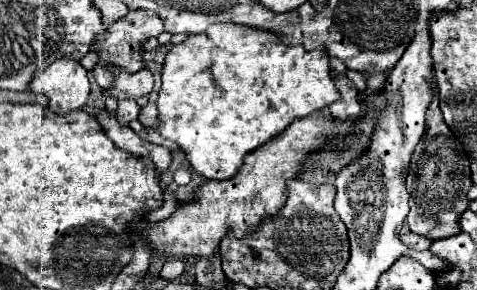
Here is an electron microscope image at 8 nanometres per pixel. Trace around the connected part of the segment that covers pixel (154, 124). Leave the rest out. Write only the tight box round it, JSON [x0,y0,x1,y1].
[138,101,158,129]

